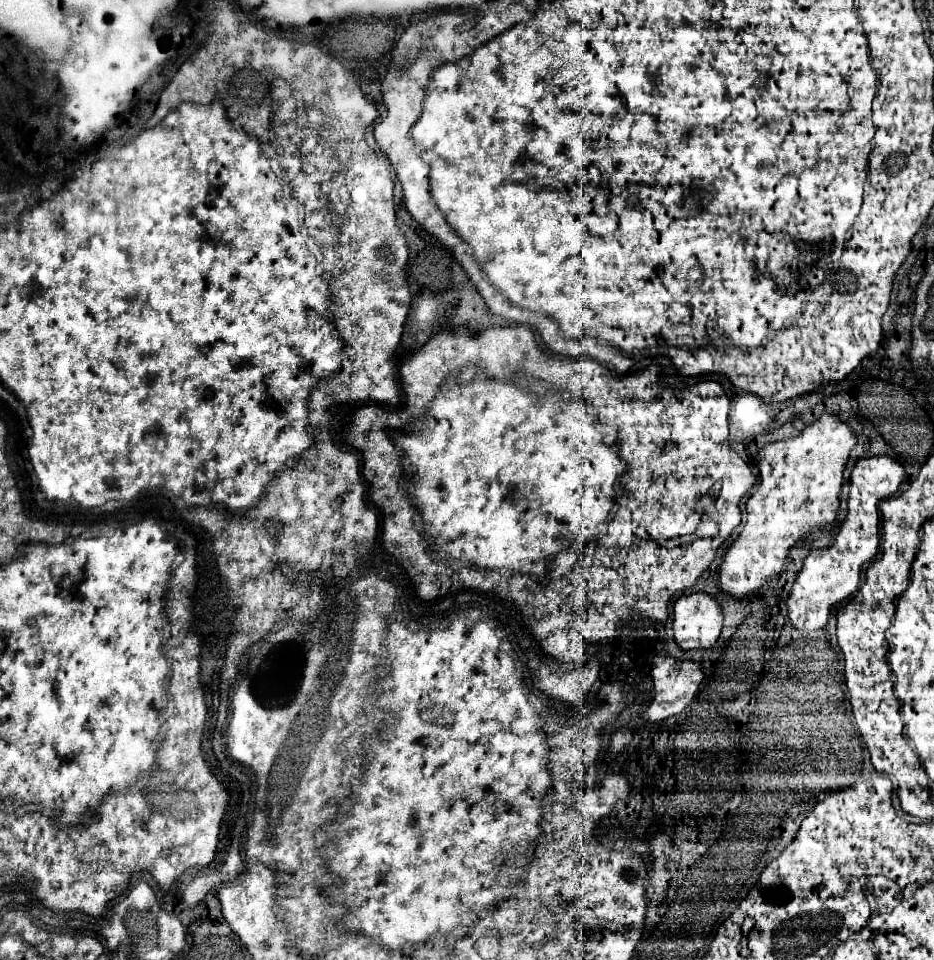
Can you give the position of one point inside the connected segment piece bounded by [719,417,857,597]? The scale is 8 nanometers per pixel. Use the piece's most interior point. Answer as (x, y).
(800, 478)

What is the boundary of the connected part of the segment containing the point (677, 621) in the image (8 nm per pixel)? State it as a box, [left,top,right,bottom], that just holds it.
[673,593,723,651]

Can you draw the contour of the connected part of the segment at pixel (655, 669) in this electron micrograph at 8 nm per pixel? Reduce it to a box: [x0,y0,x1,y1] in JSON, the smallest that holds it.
[641,657,705,723]

